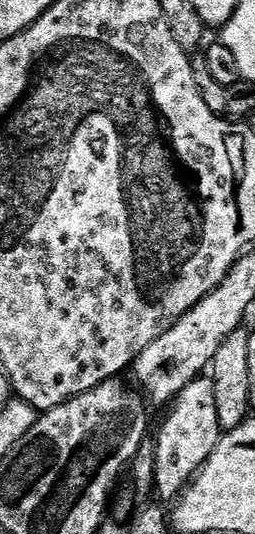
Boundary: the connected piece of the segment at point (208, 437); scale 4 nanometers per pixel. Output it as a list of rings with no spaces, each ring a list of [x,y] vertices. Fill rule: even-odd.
[[[209,377],[191,381],[167,411],[170,412],[158,431],[158,443],[153,444],[154,491],[163,499],[159,499],[163,504],[170,505],[190,486],[208,457],[212,457],[224,432],[220,421],[216,421],[216,389],[213,379]]]

